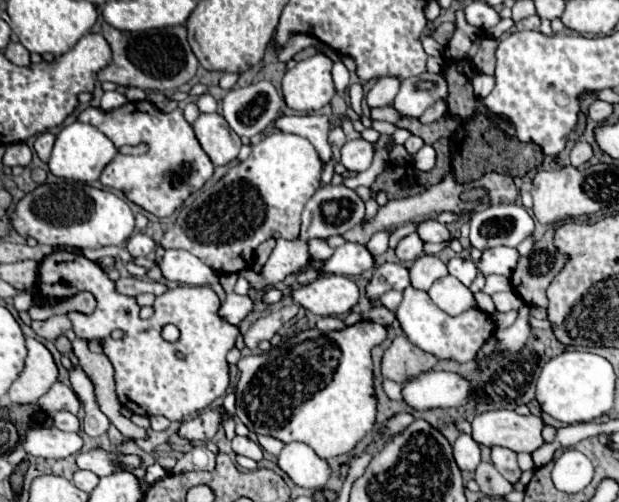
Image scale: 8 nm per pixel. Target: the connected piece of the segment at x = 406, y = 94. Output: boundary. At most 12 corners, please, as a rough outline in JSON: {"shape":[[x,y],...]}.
{"shape":[[423,72],[401,82],[393,108],[407,118],[447,98],[443,74]]}

